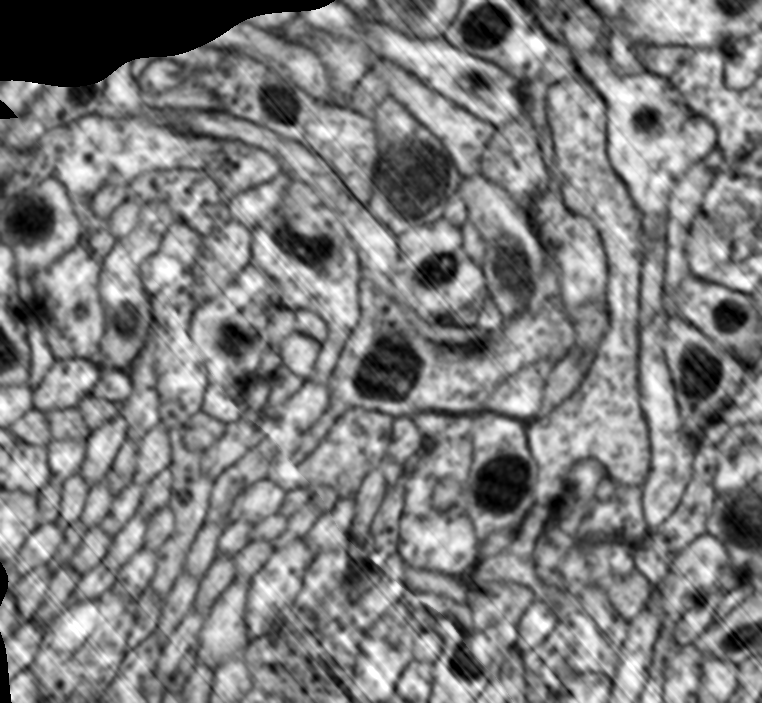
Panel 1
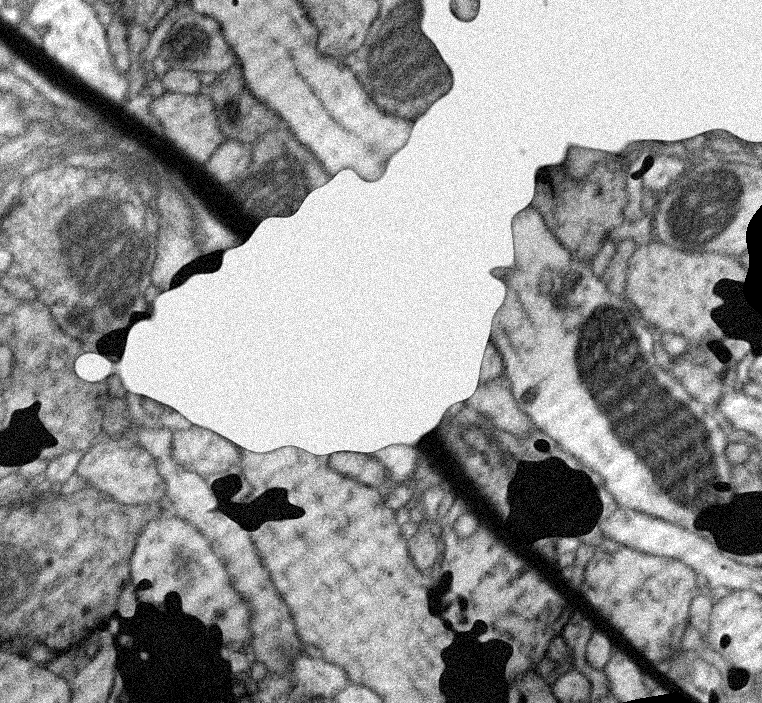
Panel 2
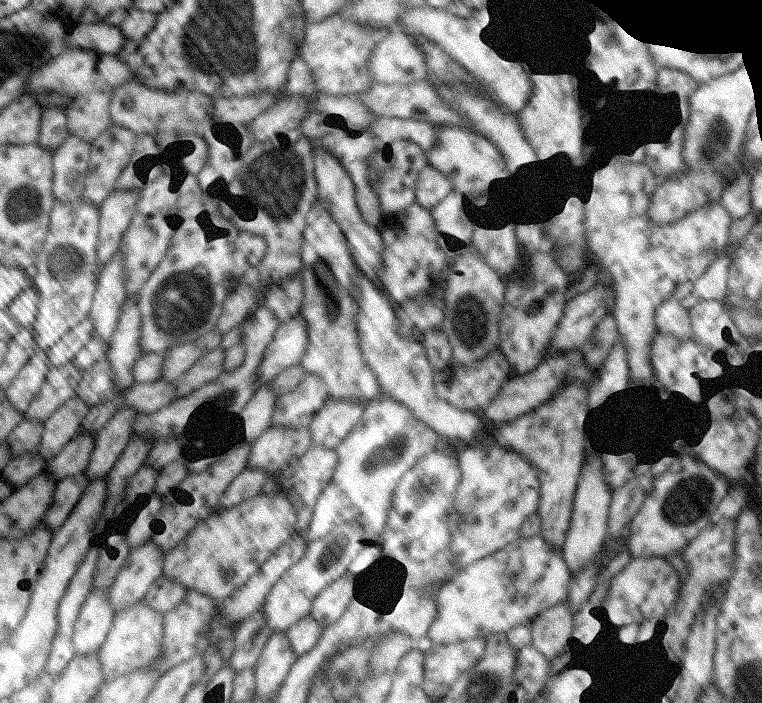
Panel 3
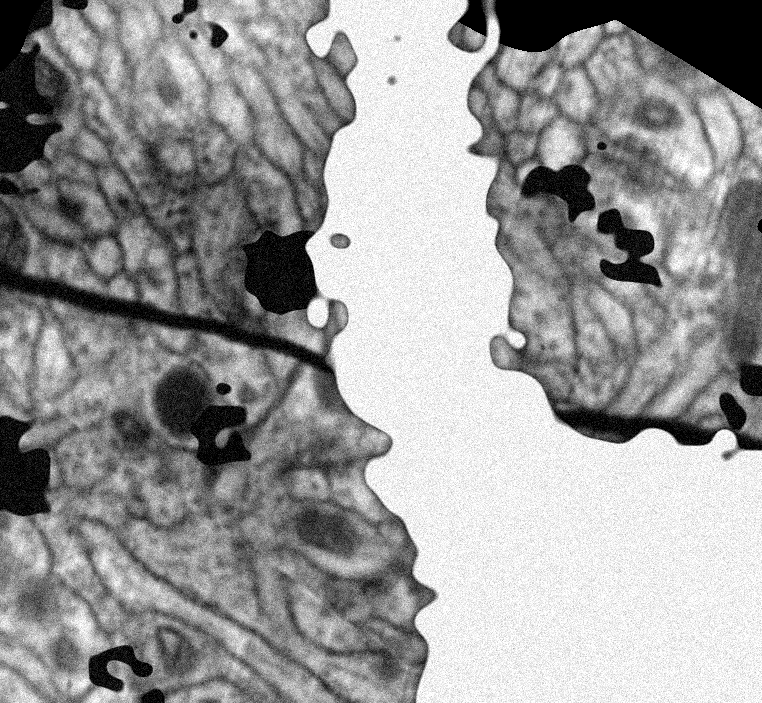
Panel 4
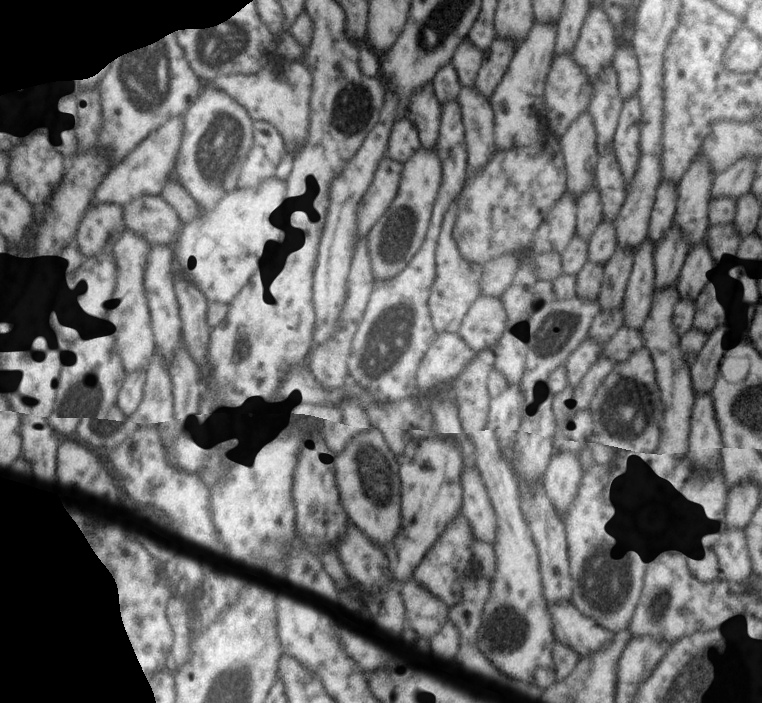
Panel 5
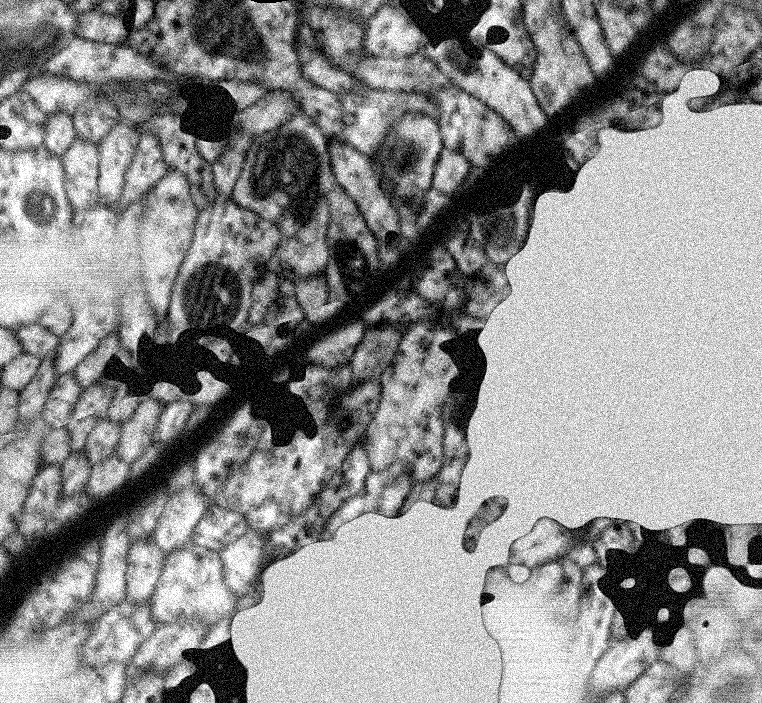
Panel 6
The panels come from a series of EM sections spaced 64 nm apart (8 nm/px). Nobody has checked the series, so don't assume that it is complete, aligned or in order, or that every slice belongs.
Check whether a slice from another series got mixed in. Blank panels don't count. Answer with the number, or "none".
2

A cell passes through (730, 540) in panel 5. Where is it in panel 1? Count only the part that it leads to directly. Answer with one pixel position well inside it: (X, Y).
(143, 242)

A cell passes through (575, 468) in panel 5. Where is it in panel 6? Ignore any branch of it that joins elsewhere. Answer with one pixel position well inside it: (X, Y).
(311, 294)

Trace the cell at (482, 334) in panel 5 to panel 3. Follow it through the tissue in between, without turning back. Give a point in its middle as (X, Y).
(280, 446)

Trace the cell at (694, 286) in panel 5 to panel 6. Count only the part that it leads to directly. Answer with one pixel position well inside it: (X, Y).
(138, 434)

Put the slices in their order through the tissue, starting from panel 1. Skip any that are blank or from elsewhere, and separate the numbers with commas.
1, 4, 6, 3, 5

